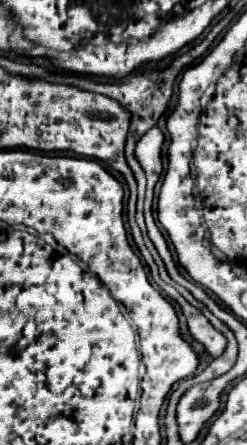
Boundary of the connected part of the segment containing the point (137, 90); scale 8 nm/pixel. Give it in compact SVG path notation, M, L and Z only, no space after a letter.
M223 21L223 23L217 23L209 33L207 33L207 37L197 45L197 47L193 47L191 51L187 51L185 55L181 55L179 59L175 59L165 71L161 71L161 73L149 73L149 75L133 75L133 77L129 77L129 79L125 79L125 81L121 81L121 83L99 83L99 81L93 81L93 79L87 79L87 77L83 77L83 75L77 75L77 77L73 77L73 75L69 75L69 79L65 81L67 85L73 85L73 87L81 87L83 91L93 91L93 93L101 93L101 95L107 95L107 97L111 97L111 99L115 99L115 101L119 101L125 109L129 109L129 113L131 113L131 127L129 127L129 137L127 137L127 145L125 145L125 159L127 159L127 163L129 163L129 167L131 167L131 171L133 171L133 175L135 175L135 179L137 179L137 183L139 183L139 195L143 195L145 193L145 173L143 173L143 169L139 167L139 163L135 161L135 157L133 157L133 147L135 147L135 133L137 133L137 137L141 137L141 135L145 135L155 123L157 123L157 119L165 113L165 109L167 109L167 103L169 103L169 99L171 99L171 95L173 95L173 83L175 83L175 79L177 79L177 75L189 65L189 63L193 63L197 57L201 57L207 49L209 49L209 45L215 41L215 37L223 31L223 27L225 27L227 23Z

